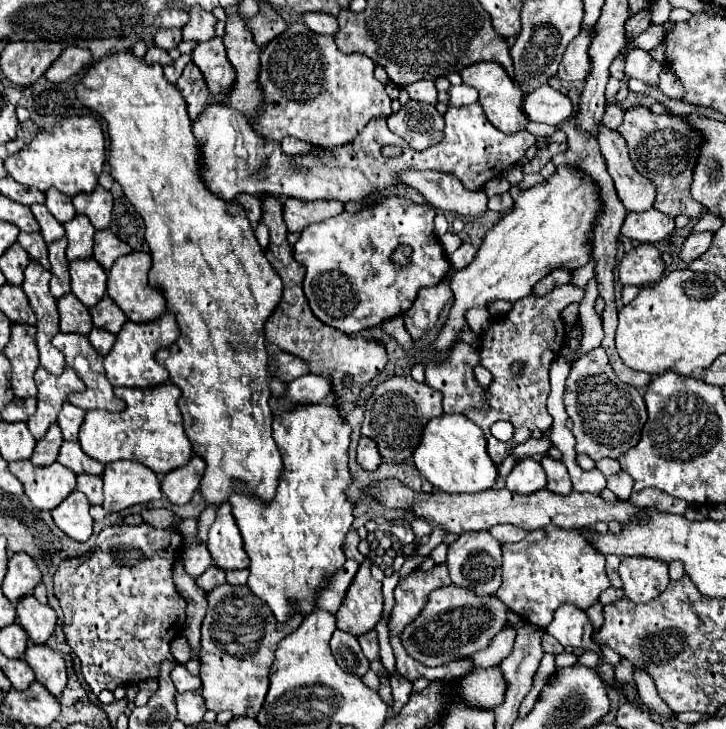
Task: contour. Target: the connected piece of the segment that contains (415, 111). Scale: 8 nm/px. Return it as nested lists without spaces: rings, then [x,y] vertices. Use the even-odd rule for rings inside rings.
[[[410,100],[400,108],[400,112],[388,118],[388,128],[404,138],[410,148],[426,150],[442,140],[444,118],[438,114],[434,104]]]

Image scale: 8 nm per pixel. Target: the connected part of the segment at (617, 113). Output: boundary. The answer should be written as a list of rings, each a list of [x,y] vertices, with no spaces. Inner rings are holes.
[[[608,104],[606,112],[604,112],[604,118],[602,118],[602,126],[616,130],[620,126],[620,122],[622,122],[622,116],[624,116],[624,110],[620,110],[620,106]]]

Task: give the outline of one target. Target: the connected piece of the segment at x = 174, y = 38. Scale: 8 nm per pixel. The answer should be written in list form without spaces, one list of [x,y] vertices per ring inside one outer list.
[[[160,28],[154,36],[154,44],[164,50],[172,50],[182,42],[182,32],[178,28]]]

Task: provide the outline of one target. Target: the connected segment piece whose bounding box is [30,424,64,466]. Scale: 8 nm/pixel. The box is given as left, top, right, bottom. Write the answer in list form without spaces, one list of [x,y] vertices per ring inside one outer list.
[[[52,424],[46,432],[46,436],[42,440],[36,442],[36,448],[34,448],[34,454],[30,458],[32,464],[36,466],[48,466],[52,462],[56,462],[56,456],[58,456],[58,448],[62,444],[62,432],[58,428],[58,424]]]

